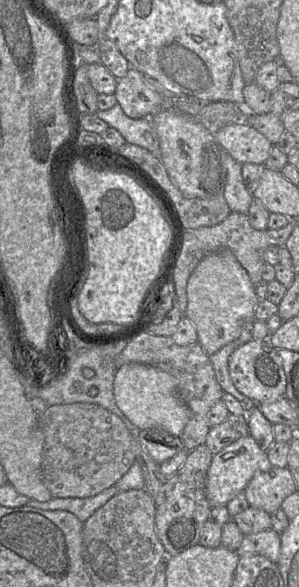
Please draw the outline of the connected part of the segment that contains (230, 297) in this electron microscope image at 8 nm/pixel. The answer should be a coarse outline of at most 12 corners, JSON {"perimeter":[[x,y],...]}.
{"perimeter":[[230,249],[187,281],[185,317],[209,356],[255,321],[255,286]]}

